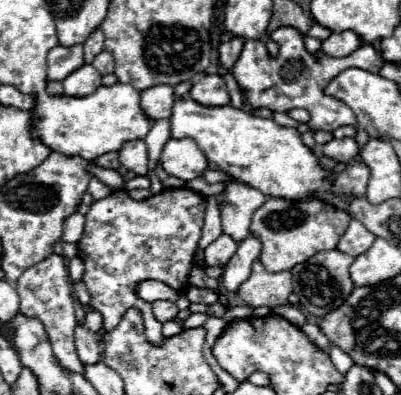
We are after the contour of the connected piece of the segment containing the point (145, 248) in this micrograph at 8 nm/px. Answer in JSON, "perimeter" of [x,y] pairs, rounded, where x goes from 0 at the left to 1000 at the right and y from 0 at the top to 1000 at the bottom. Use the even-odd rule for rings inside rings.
{"perimeter":[[[224,410],[214,435],[274,476],[274,496],[229,511],[214,542],[209,592],[195,613],[195,648],[214,673],[204,709],[224,739],[224,770],[259,800],[264,835],[289,830],[319,780],[344,780],[359,800],[374,871],[409,871],[404,820],[384,810],[374,765],[344,749],[344,714],[394,709],[444,734],[464,724],[504,592],[514,506],[474,476],[429,476],[344,511],[319,496],[309,451],[289,430]]]}

